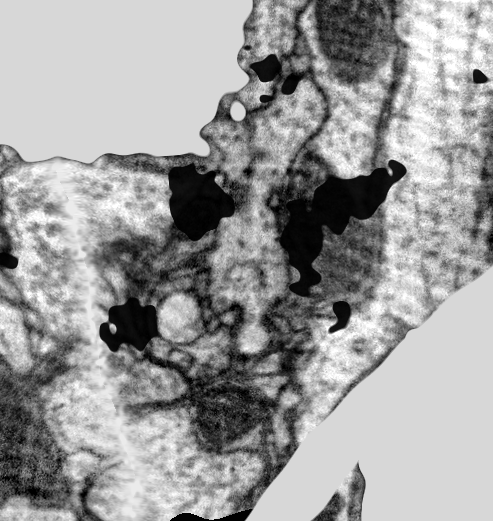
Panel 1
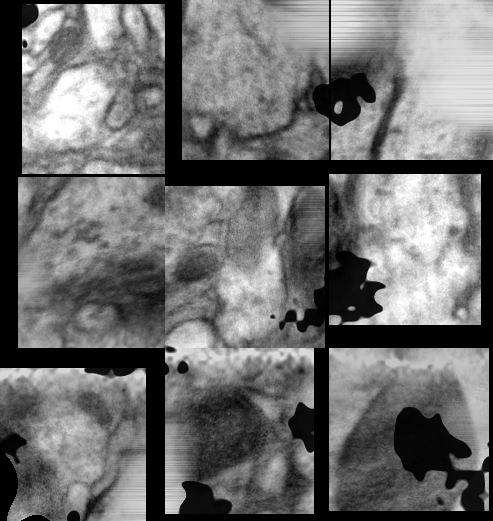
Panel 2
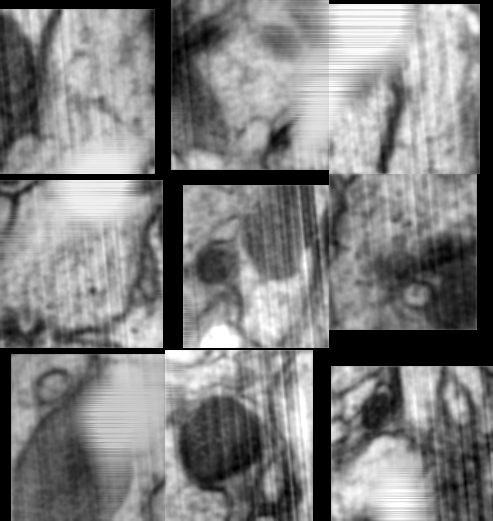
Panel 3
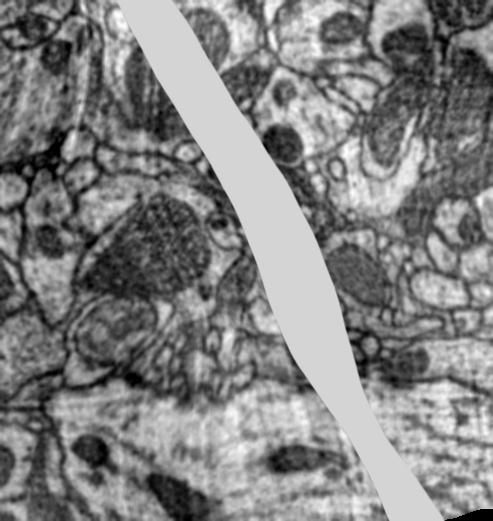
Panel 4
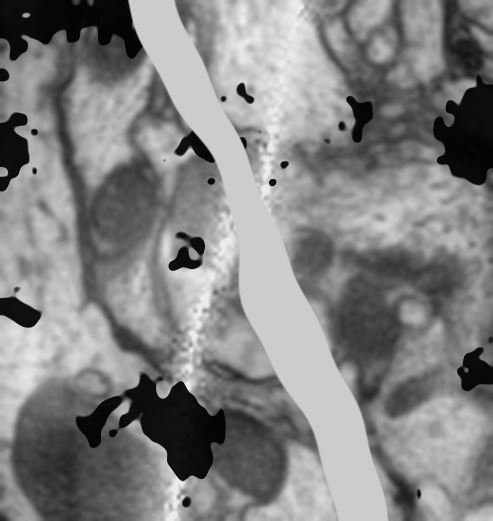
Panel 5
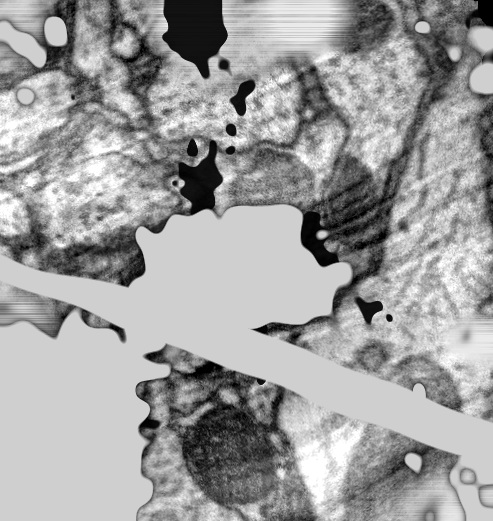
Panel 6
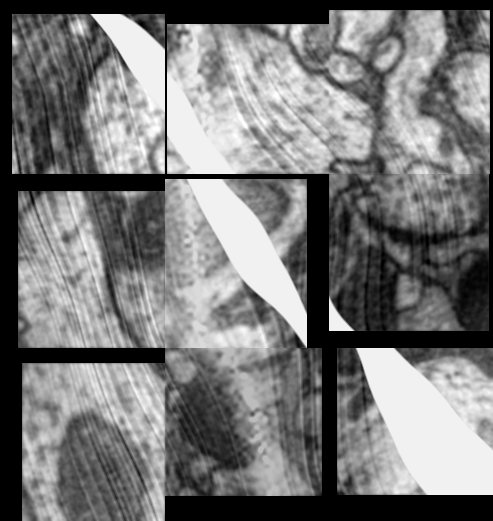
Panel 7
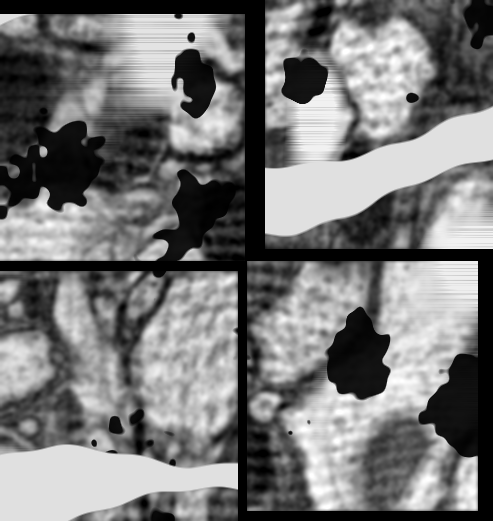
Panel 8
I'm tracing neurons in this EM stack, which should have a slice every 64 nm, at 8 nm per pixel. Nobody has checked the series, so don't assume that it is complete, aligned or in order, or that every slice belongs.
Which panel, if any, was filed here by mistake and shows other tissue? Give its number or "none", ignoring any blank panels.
4

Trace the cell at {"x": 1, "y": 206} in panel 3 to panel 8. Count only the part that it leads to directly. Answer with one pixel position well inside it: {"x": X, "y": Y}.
{"x": 143, "y": 299}

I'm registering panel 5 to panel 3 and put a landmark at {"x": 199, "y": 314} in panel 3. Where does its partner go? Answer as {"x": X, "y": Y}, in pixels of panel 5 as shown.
{"x": 326, "y": 303}

